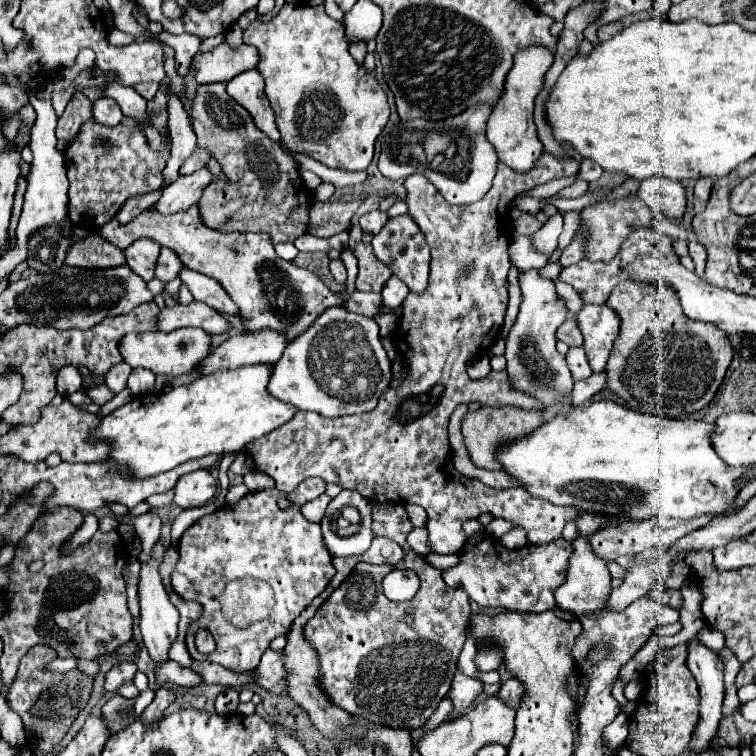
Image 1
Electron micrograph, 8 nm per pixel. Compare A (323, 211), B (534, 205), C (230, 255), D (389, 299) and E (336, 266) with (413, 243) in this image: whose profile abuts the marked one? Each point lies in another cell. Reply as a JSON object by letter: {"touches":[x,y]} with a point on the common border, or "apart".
{"A":"apart","B":"apart","C":{"touches":[380,260]},"D":{"touches":[402,281]},"E":"apart"}

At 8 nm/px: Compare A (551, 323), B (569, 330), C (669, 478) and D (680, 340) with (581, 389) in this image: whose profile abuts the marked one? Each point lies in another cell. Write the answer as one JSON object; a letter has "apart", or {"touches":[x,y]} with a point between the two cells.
{"A":{"touches":[566,394]},"B":"apart","C":{"touches":[583,403]},"D":{"touches":[605,378]}}

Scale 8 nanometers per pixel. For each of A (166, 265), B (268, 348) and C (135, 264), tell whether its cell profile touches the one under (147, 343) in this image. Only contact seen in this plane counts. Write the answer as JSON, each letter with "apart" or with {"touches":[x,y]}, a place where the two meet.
{"A":"apart","B":{"touches":[201,360]},"C":"apart"}

